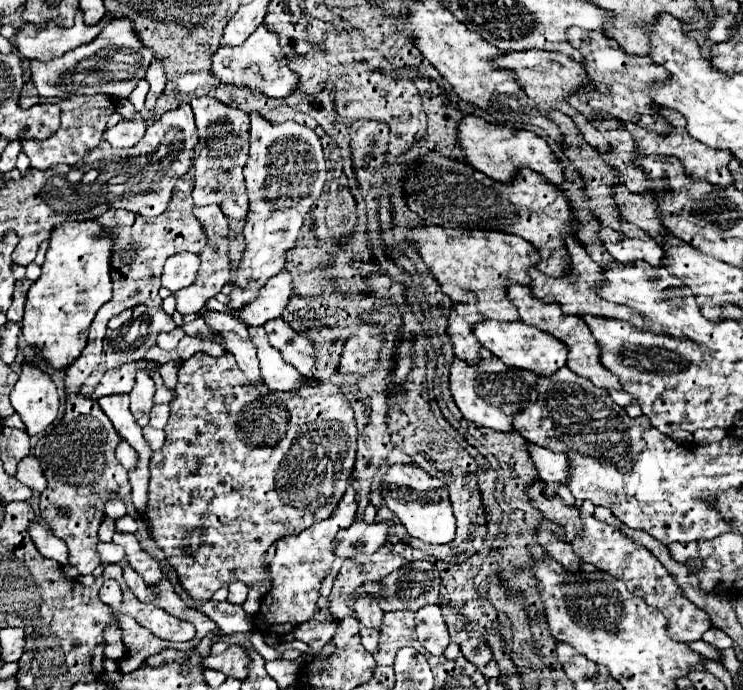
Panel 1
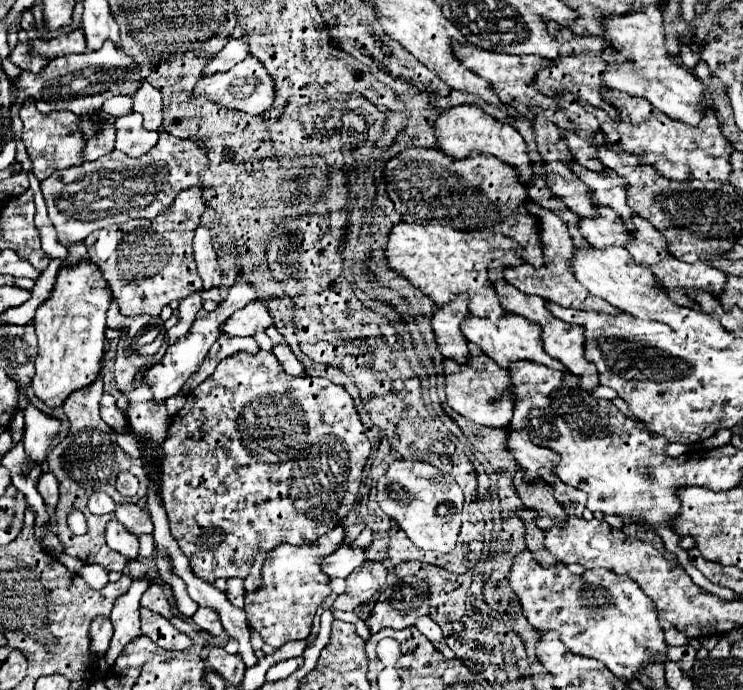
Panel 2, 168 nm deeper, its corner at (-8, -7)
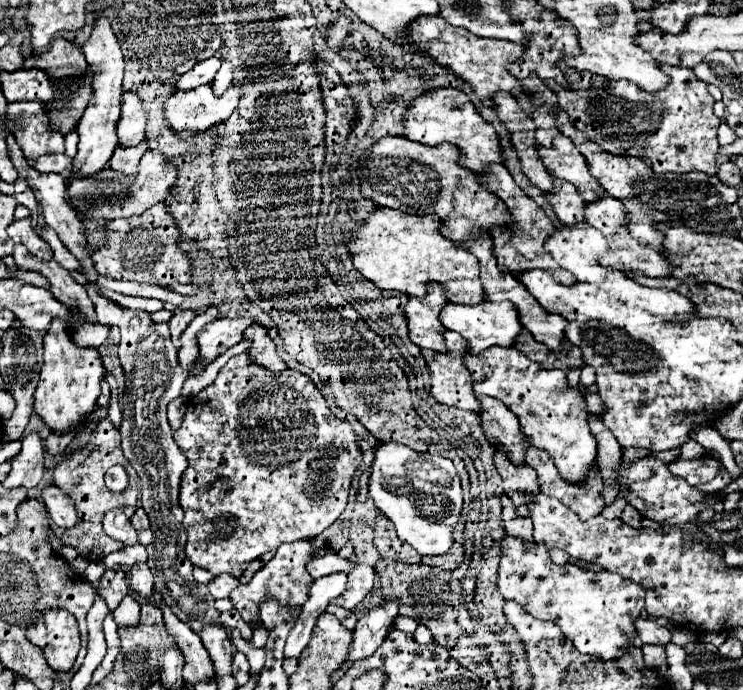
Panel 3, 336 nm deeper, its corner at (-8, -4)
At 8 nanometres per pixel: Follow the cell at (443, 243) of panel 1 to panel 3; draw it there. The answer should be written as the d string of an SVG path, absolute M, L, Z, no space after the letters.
M377 208L363 226L349 236L349 252L355 268L375 286L397 290L409 296L427 296L429 282L441 282L447 288L447 298L457 304L481 304L485 292L479 282L479 260L457 248L441 234L441 220L435 216L417 216L401 210Z

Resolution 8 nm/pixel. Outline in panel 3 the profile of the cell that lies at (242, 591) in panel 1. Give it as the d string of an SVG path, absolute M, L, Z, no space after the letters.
M221 574L221 576L215 576L215 578L211 580L209 592L211 592L211 596L213 596L215 600L219 600L219 598L229 598L231 590L237 588L237 586L239 586L239 580L237 580L235 576L225 576L225 574Z

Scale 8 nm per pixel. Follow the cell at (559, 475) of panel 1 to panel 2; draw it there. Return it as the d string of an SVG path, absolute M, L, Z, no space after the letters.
M509 427L509 429L507 429L505 449L509 449L511 455L515 455L515 461L523 467L527 479L539 477L539 475L537 475L539 467L553 469L553 465L559 463L557 455L555 455L553 451L549 451L547 447L537 447L537 445L527 437L527 431L513 431L513 429Z

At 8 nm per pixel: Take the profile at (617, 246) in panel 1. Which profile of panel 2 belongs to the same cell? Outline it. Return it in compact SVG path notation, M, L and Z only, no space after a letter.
M603 205L597 207L595 217L581 217L577 227L583 239L597 249L605 249L611 245L623 247L631 239L631 235L625 231L623 221L615 215L615 211Z

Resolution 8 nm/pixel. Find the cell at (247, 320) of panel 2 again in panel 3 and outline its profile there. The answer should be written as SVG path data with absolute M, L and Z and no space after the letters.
M221 318L221 320L215 320L213 324L207 324L207 326L197 334L197 342L201 344L201 360L197 360L197 362L209 364L209 362L215 360L219 354L223 354L227 348L231 348L233 344L241 342L245 330L247 330L253 322L255 322L253 318Z

